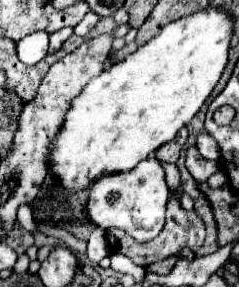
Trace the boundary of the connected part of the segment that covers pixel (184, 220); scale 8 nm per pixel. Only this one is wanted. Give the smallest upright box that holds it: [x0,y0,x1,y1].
[107,192,205,266]

